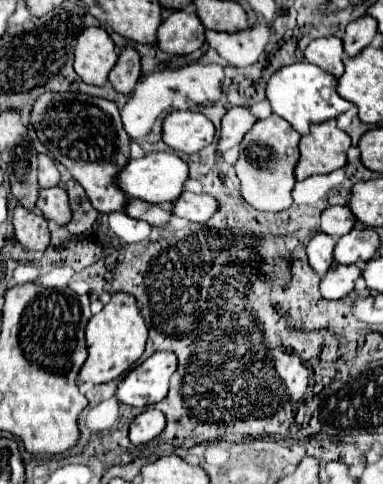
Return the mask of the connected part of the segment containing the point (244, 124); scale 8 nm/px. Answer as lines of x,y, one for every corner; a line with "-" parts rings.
234,106
226,112
222,118
222,132
220,132
220,152
226,152
228,148
236,146
242,142
246,130
250,130
256,122
256,116
244,108
244,106

